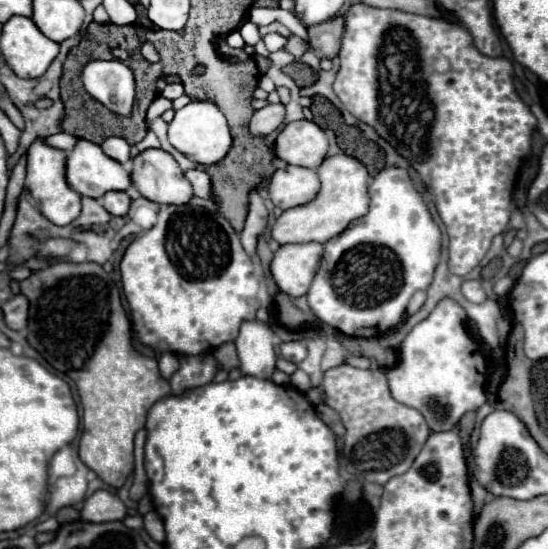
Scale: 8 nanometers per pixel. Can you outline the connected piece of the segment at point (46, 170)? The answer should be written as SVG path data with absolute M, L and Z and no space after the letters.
M35 138L35 142L31 144L31 148L27 152L25 186L31 190L41 214L47 220L51 220L53 224L57 224L57 226L65 226L65 224L73 222L79 216L79 212L81 212L81 194L77 194L67 184L65 160L67 160L67 152L45 144L45 138Z

